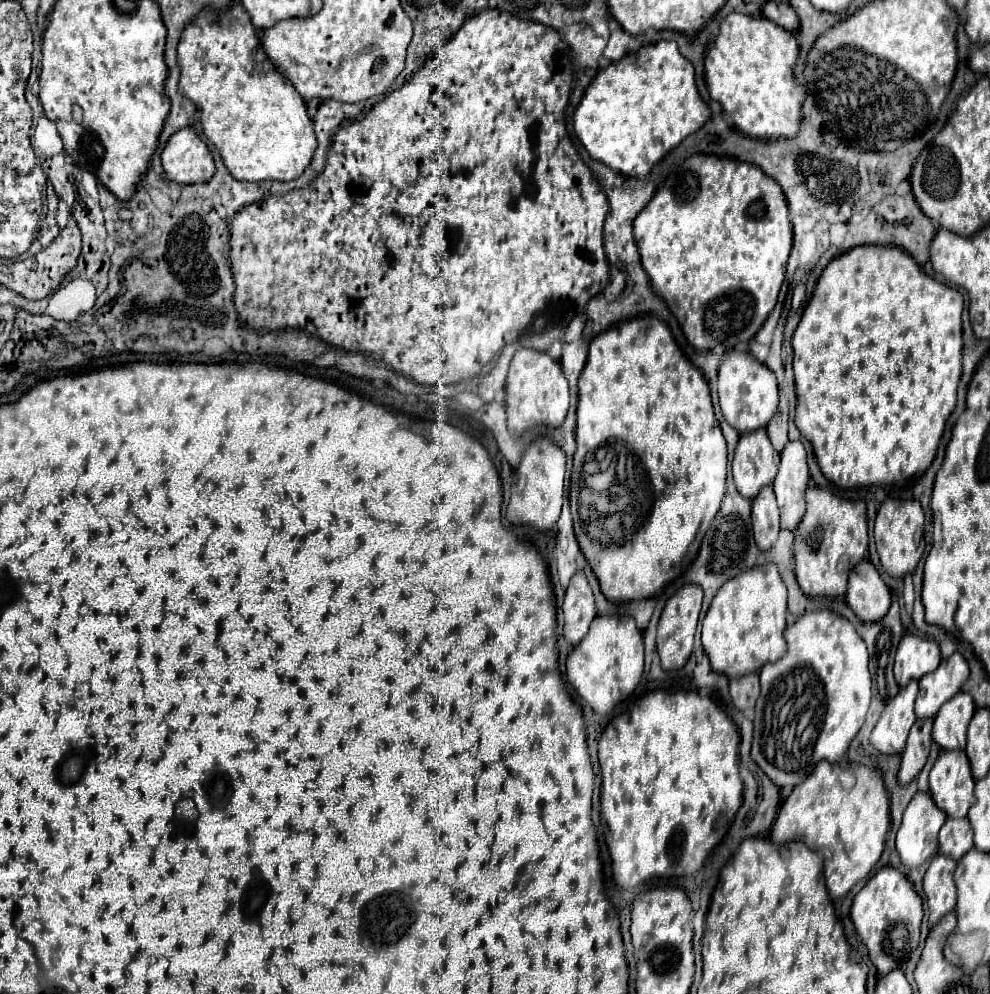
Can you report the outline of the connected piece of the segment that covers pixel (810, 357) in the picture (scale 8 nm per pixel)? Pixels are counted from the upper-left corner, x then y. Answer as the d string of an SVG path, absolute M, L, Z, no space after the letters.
M862 245L854 247L848 253L842 253L824 269L820 281L816 283L814 295L808 307L802 313L802 319L792 337L794 349L794 379L796 379L796 427L800 433L812 443L816 461L824 473L824 477L842 487L868 487L868 485L904 485L924 475L924 471L934 461L938 441L942 437L946 419L956 407L956 389L962 375L962 315L964 297L958 289L950 289L948 285L926 275L908 253L902 249L882 247L882 245Z

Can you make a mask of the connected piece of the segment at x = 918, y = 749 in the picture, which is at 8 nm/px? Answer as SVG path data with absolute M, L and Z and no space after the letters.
M916 721L910 729L906 747L902 751L902 765L898 771L898 783L910 785L926 765L932 747L932 721Z

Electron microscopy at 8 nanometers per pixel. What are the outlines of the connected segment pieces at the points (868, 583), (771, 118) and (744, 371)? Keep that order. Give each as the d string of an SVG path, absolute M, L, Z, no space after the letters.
M868 559L860 561L860 565L852 569L846 603L866 623L876 623L888 613L890 589Z
M742 13L728 15L714 43L706 51L706 83L710 97L720 101L736 127L758 139L792 139L802 123L806 91L794 79L800 45L792 31L764 19Z
M730 353L720 365L718 373L718 397L724 419L738 431L750 433L768 425L778 407L778 387L774 373L758 363L750 353Z

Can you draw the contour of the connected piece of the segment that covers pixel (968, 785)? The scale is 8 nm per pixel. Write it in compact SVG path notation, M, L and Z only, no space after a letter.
M942 751L930 771L930 795L948 817L966 817L974 805L974 779L964 751Z

